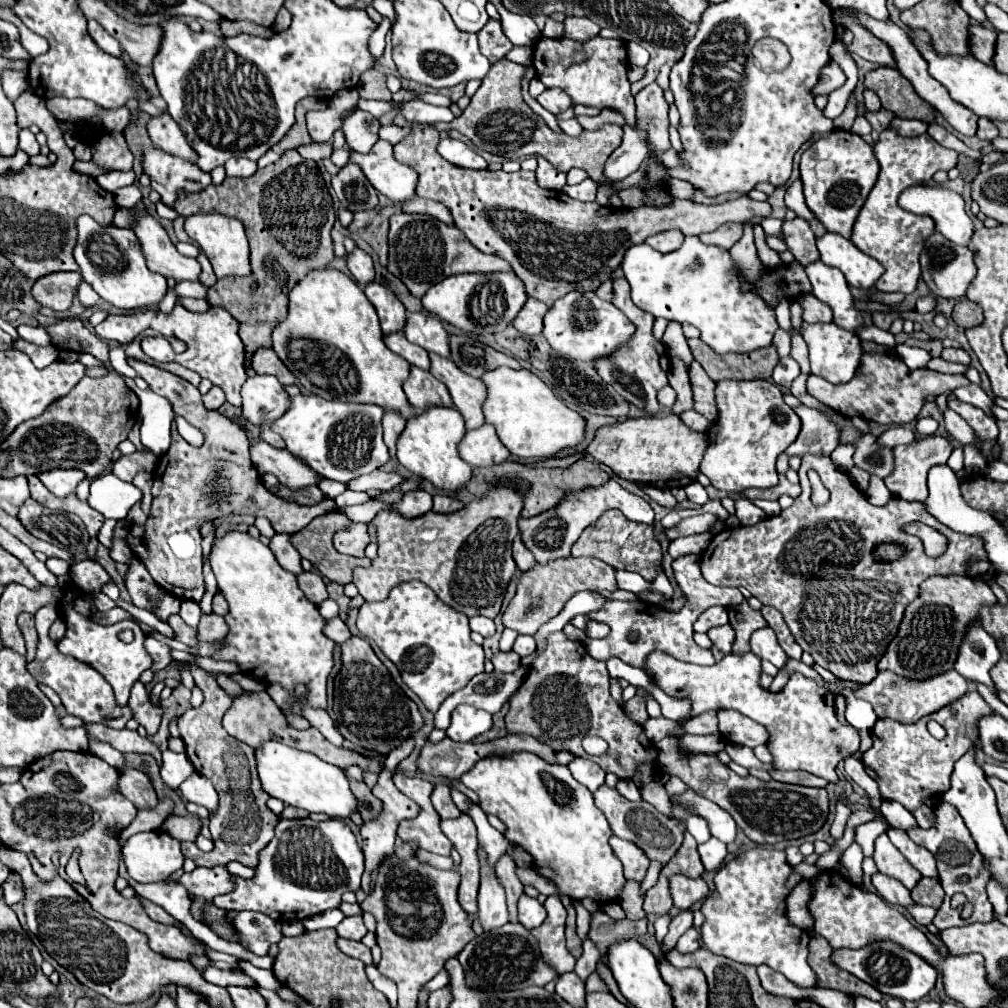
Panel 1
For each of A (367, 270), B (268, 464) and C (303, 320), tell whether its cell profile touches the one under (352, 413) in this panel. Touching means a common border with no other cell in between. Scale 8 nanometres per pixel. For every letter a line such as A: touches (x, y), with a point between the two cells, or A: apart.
A: apart
B: touches (305, 462)
C: touches (345, 402)

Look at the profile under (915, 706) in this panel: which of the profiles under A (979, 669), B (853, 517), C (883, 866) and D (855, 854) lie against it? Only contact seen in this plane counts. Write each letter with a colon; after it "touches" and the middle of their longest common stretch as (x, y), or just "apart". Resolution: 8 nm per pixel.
A: touches (962, 676)
B: touches (870, 680)
C: apart
D: apart

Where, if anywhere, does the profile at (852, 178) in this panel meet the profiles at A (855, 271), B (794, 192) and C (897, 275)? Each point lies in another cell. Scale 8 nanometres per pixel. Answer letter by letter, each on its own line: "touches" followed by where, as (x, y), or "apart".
A: touches (838, 234)
B: touches (805, 201)
C: touches (869, 191)

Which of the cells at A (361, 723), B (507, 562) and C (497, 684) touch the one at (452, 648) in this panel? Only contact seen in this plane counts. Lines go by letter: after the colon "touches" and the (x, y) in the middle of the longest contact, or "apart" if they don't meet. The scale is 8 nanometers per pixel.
A: touches (363, 637)
B: touches (430, 589)
C: touches (457, 690)

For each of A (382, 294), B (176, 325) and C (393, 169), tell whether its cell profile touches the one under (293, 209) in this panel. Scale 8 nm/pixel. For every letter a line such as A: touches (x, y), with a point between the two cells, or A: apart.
A: apart
B: touches (234, 319)
C: apart

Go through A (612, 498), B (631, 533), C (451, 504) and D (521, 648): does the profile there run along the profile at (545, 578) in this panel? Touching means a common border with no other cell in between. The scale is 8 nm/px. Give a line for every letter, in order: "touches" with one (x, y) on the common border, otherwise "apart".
A: touches (553, 560)
B: touches (596, 558)
C: apart
D: touches (526, 634)

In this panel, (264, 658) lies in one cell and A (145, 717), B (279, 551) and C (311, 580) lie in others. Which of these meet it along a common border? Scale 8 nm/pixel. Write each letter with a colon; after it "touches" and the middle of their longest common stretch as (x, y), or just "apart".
A: apart
B: touches (279, 563)
C: touches (303, 592)

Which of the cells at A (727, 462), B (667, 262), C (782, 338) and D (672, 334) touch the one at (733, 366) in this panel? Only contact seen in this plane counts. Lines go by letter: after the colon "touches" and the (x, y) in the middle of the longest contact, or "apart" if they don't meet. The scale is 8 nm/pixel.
A: touches (741, 379)
B: touches (732, 352)
C: touches (775, 351)
D: touches (690, 349)

